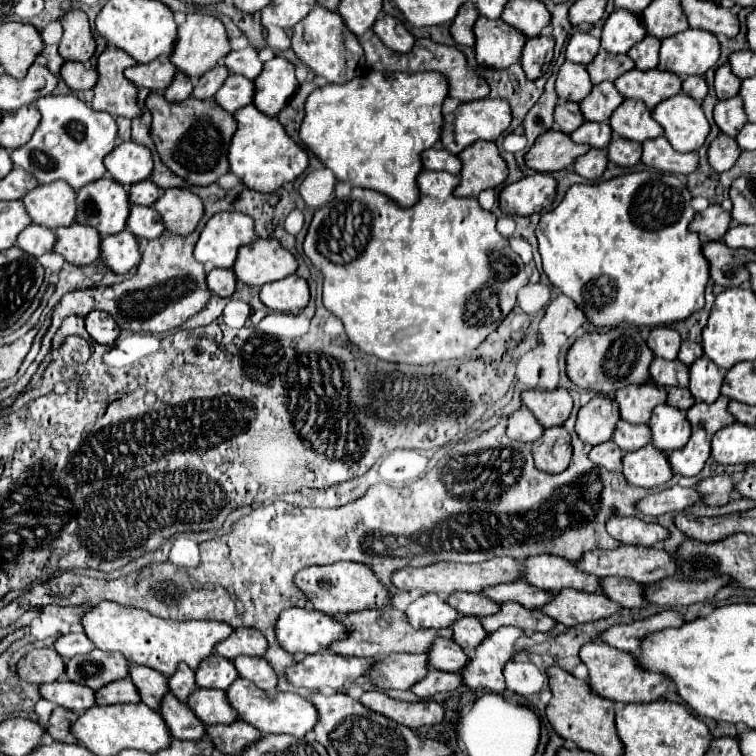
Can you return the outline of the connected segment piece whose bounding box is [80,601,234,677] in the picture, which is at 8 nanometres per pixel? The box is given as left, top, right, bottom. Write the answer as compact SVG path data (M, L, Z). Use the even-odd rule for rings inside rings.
M102 601L90 611L86 611L80 619L84 633L90 641L102 651L118 651L130 663L144 665L150 669L160 671L162 675L170 677L176 673L178 663L186 661L190 669L196 669L198 663L212 655L214 645L224 641L234 629L230 625L218 621L172 621L154 617L142 609L124 607L112 601ZM160 661L160 663L156 663Z

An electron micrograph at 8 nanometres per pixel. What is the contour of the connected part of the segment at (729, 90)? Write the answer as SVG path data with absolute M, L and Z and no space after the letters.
M722 65L716 69L716 79L714 79L714 89L718 99L730 99L738 95L738 89L742 85L742 79L736 77L730 69L730 65Z

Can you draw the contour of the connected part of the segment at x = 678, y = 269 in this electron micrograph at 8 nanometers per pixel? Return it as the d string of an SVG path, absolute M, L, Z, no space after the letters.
M638 171L638 173L628 173L628 175L618 175L614 179L608 181L598 181L592 185L572 185L568 189L568 193L564 195L562 203L544 213L540 217L540 223L536 227L536 237L538 237L538 251L542 255L542 265L544 265L544 273L548 275L550 283L560 289L564 295L572 297L574 303L584 311L584 315L588 317L588 321L600 329L612 329L620 323L632 323L632 325L670 325L672 321L682 321L686 317L690 317L694 311L700 311L704 307L704 289L706 283L710 279L708 275L708 261L702 255L702 243L698 233L692 233L688 229L690 221L694 219L696 211L690 205L690 191L686 187L686 183L682 183L676 175L672 173L658 173L658 171Z

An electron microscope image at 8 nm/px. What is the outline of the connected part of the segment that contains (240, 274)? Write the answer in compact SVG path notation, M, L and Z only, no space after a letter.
M256 239L240 249L234 273L238 281L260 287L296 273L296 267L294 255L284 249L278 239Z

